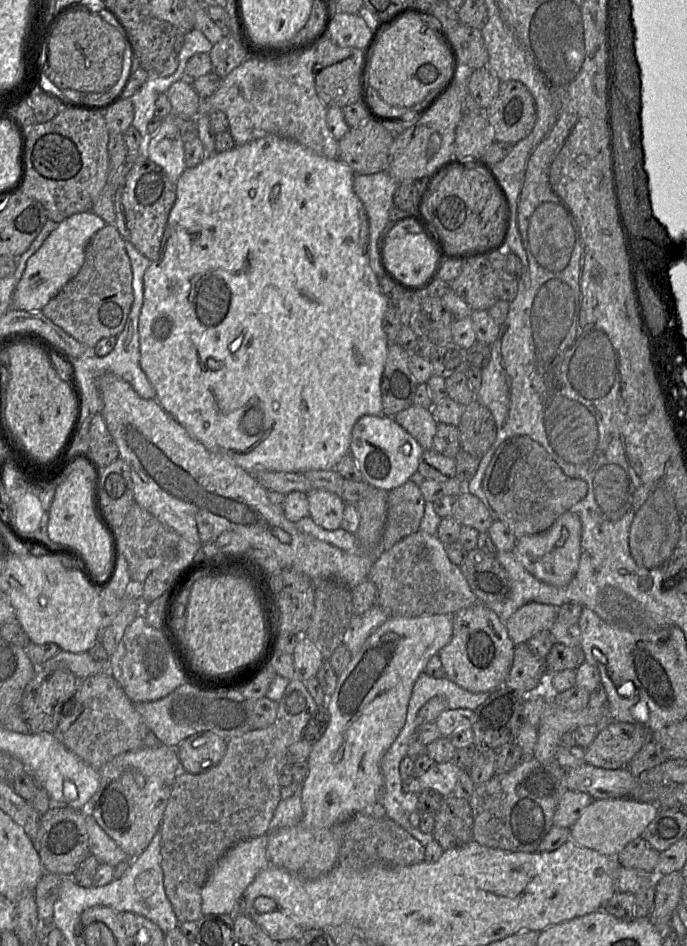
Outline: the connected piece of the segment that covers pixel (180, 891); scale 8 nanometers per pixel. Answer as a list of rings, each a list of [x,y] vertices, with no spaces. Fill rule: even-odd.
[[[291,679],[278,701],[277,716],[271,725],[228,739],[225,756],[211,770],[202,774],[180,771],[176,776],[160,825],[160,853],[165,892],[179,924],[197,922],[203,917],[202,888],[226,852],[240,842],[269,834],[269,824],[282,800],[279,774],[287,765],[289,747],[302,739],[303,729],[318,709],[304,682]]]

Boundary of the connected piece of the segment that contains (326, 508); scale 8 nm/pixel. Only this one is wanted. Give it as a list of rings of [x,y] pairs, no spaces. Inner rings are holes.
[[[312,489],[307,493],[309,516],[320,527],[328,531],[340,528],[346,503],[333,493]]]

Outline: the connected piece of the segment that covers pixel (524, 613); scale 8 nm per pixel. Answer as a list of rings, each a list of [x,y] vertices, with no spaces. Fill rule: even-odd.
[[[528,603],[505,622],[514,645],[527,643],[535,634],[549,630],[557,620],[558,608],[550,604]]]

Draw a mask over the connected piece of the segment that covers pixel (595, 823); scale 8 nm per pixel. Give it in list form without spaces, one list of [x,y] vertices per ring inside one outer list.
[[[626,797],[594,799],[570,828],[570,840],[580,846],[616,858],[630,841],[641,837],[645,828],[662,809],[656,803]]]

